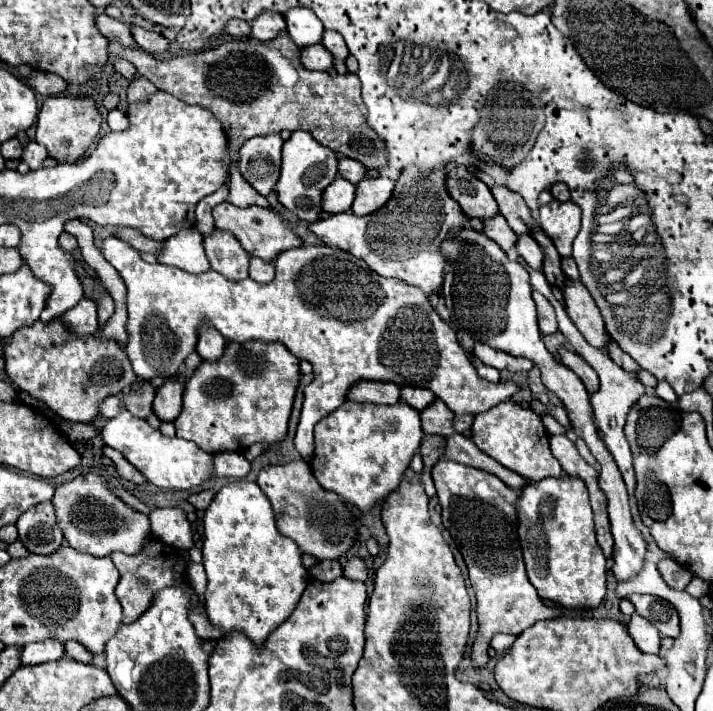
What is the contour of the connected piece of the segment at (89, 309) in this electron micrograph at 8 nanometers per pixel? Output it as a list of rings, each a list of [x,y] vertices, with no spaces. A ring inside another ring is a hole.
[[[82,297],[76,307],[72,307],[68,313],[62,315],[64,323],[72,333],[78,335],[94,335],[98,333],[98,317],[96,317],[96,301],[92,297]]]

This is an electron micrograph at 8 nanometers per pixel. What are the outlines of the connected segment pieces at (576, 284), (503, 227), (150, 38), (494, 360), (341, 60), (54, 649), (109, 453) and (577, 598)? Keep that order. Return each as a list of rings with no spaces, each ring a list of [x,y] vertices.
[[[568,279],[566,287],[564,287],[564,301],[566,301],[568,317],[578,327],[578,331],[584,335],[584,339],[600,351],[608,349],[610,337],[604,329],[602,315],[596,307],[594,299],[590,297],[588,289],[580,281]]]
[[[502,215],[492,217],[492,219],[484,219],[484,233],[496,241],[504,251],[510,251],[516,245],[516,233],[510,229],[510,225],[506,223],[506,219]]]
[[[132,27],[132,35],[134,35],[134,41],[140,49],[148,51],[148,53],[162,53],[168,49],[166,41],[160,33],[156,31],[148,31],[148,29],[142,29],[142,27]]]
[[[476,343],[476,345],[474,345],[474,355],[476,355],[484,365],[496,367],[498,371],[518,373],[518,371],[530,371],[530,369],[534,367],[534,363],[528,361],[528,359],[514,357],[514,355],[510,355],[510,353],[492,349],[490,345],[484,345],[484,343]]]
[[[326,31],[324,33],[324,39],[322,39],[322,45],[332,53],[332,57],[334,57],[334,69],[338,71],[338,73],[348,73],[346,71],[346,57],[348,57],[348,47],[346,47],[346,43],[344,43],[344,39],[340,37],[340,33],[336,33],[336,31]]]
[[[56,639],[40,641],[40,643],[28,643],[22,647],[22,665],[38,665],[48,661],[60,661],[64,657],[64,643]]]
[[[104,446],[102,454],[115,463],[121,477],[136,485],[141,485],[147,482],[147,479],[137,469],[135,469],[120,452],[109,446]]]
[[[562,475],[554,479],[542,479],[536,483],[524,485],[518,497],[518,537],[522,555],[526,561],[526,573],[530,583],[536,587],[542,599],[556,601],[562,607],[578,609],[578,607],[596,607],[606,595],[606,557],[596,543],[592,509],[588,501],[588,491],[582,479],[572,475]]]

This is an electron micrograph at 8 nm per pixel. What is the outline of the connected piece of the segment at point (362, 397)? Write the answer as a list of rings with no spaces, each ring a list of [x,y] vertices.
[[[360,381],[350,387],[346,399],[352,403],[376,403],[376,405],[396,403],[400,401],[400,387],[388,381]]]

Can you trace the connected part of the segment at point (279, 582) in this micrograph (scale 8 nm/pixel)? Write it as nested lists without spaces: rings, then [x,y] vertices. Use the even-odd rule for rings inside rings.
[[[246,479],[224,485],[210,503],[204,515],[202,555],[208,575],[204,607],[210,623],[222,627],[224,635],[240,629],[258,645],[290,617],[308,583],[298,545],[278,533],[268,497]]]

